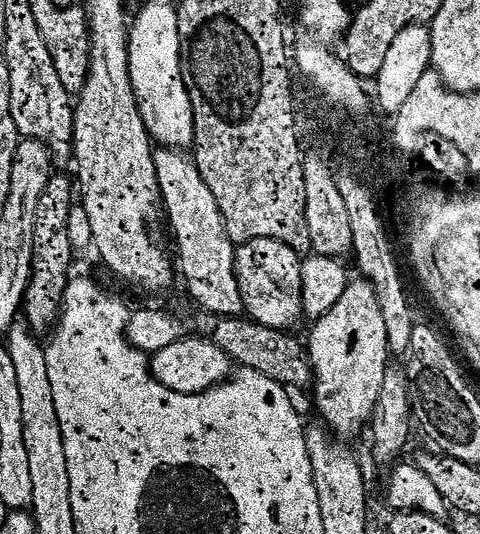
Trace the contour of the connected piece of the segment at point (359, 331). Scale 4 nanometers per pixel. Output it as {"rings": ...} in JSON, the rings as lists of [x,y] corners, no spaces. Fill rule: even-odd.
{"rings":[[[357,277],[357,280],[354,278],[337,304],[316,320],[312,327],[307,355],[309,351],[309,359],[313,362],[313,395],[317,398],[317,411],[325,418],[324,426],[334,436],[357,435],[361,430],[366,430],[373,418],[373,410],[383,389],[385,370],[391,359],[387,328],[372,284],[364,277]]]}

